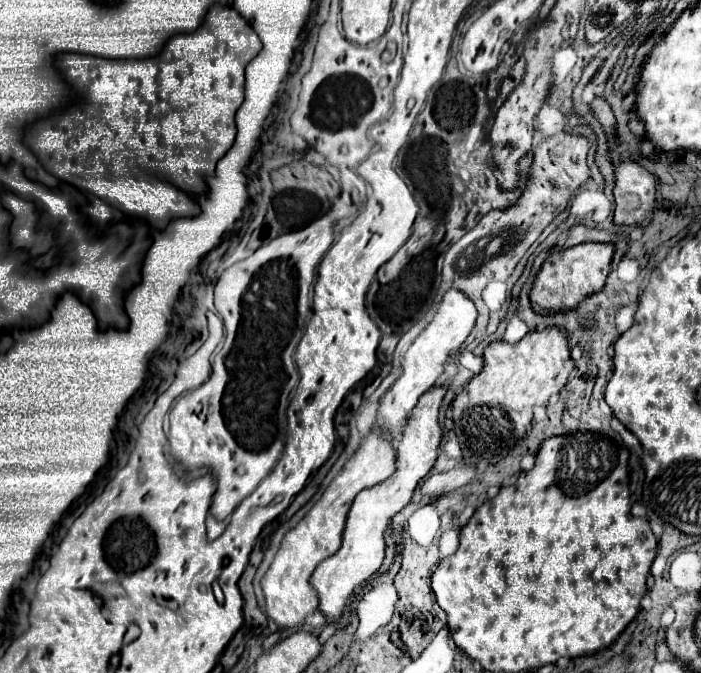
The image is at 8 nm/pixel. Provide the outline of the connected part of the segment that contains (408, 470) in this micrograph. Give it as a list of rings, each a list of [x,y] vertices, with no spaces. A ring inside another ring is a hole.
[[[436,387],[418,399],[402,431],[402,439],[398,441],[396,471],[386,481],[356,495],[346,519],[340,549],[330,559],[322,561],[312,573],[310,585],[318,595],[318,611],[330,623],[336,623],[342,617],[342,609],[348,603],[348,597],[354,593],[356,585],[368,581],[382,567],[382,561],[386,557],[384,531],[388,529],[392,517],[398,515],[410,503],[414,487],[422,477],[430,473],[430,469],[438,459],[438,443],[442,437],[442,431],[438,427],[438,407],[442,403],[444,393],[446,393],[444,387]]]

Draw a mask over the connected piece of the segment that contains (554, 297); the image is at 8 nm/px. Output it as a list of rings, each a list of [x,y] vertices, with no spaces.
[[[580,243],[570,249],[560,249],[556,255],[548,257],[540,271],[536,273],[536,279],[530,289],[530,305],[538,315],[550,315],[550,313],[564,313],[576,309],[586,297],[598,293],[608,277],[610,261],[614,255],[612,245],[604,243]]]

